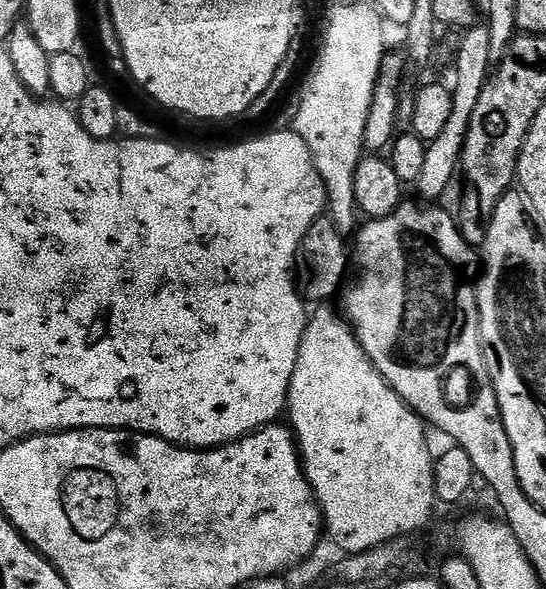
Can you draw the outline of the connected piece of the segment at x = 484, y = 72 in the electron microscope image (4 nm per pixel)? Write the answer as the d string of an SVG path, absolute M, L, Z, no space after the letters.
M475 22L474 26L467 27L461 32L462 40L458 43L458 52L454 55L454 83L452 82L452 117L448 117L446 128L440 132L440 137L436 137L431 143L426 144L426 152L424 153L424 165L420 172L416 184L418 190L417 198L423 204L434 205L439 202L438 198L445 193L450 187L450 182L455 182L456 176L460 171L462 162L462 150L464 149L464 141L468 133L468 125L472 121L472 113L476 109L476 101L480 101L480 93L484 93L484 85L490 80L490 72L492 70L492 37L490 36L490 28L485 22Z

